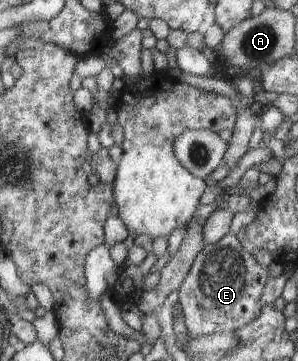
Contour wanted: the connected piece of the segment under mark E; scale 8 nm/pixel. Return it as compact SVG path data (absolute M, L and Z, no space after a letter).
M233 234L205 245L178 289L188 335L211 336L235 331L257 320L262 312L261 294L268 278L267 268L259 264Z

